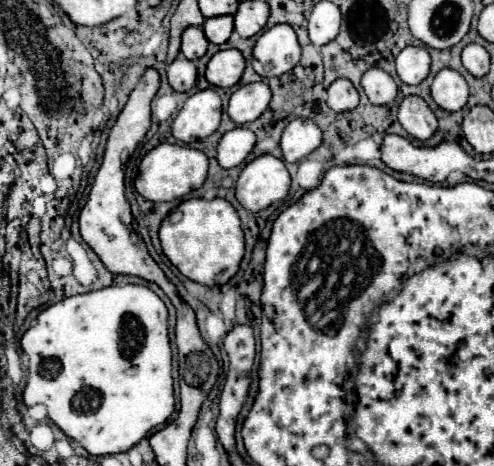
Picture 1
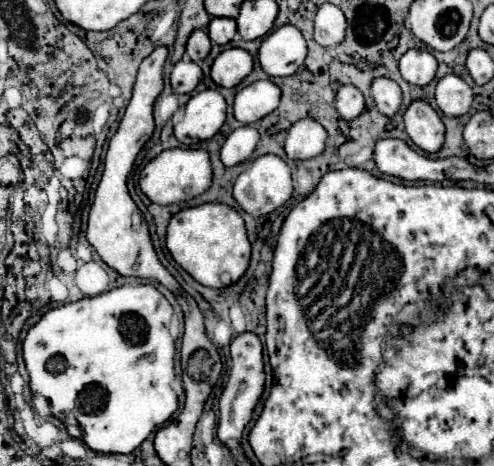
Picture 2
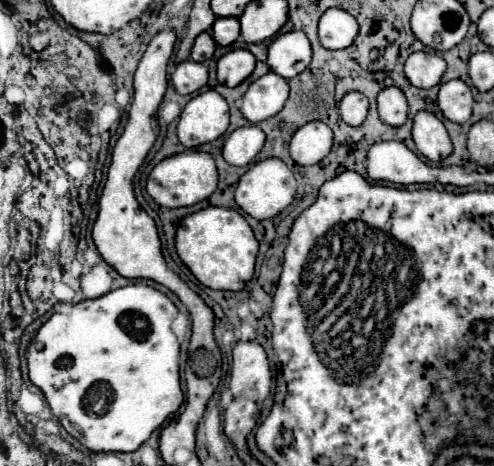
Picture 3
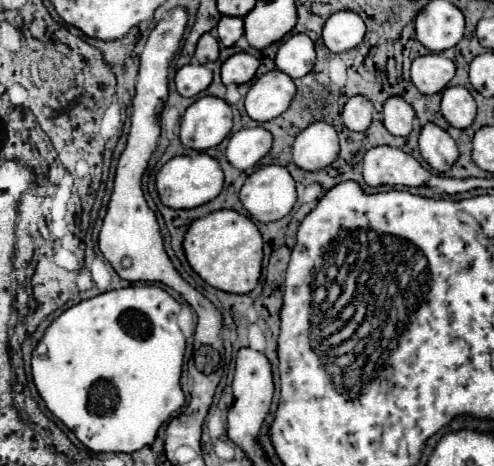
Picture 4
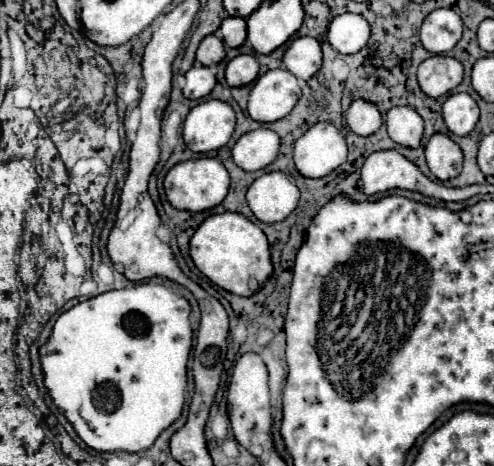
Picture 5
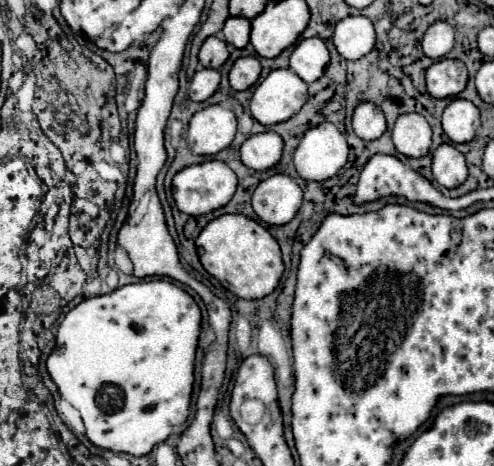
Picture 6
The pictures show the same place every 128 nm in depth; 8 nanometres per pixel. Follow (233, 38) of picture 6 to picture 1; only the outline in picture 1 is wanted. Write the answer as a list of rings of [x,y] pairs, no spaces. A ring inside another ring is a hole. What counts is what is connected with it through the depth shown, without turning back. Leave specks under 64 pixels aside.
[[[230,14],[226,16],[216,16],[216,18],[208,18],[202,26],[206,38],[214,44],[224,44],[228,42],[232,30],[234,30],[234,18]]]

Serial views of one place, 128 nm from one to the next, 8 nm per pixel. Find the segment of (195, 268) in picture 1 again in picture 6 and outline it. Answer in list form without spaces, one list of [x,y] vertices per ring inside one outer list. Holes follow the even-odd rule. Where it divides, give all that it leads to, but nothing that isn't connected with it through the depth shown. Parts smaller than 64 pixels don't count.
[[[224,214],[208,222],[196,238],[196,250],[204,270],[240,298],[268,296],[284,272],[278,242],[264,226],[242,214]]]

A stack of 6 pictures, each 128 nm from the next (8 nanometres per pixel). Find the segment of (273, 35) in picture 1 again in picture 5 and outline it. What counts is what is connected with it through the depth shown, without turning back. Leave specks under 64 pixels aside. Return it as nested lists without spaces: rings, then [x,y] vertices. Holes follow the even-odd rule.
[[[302,36],[290,42],[284,52],[282,64],[288,72],[292,72],[300,80],[310,80],[322,66],[320,42],[312,36]]]

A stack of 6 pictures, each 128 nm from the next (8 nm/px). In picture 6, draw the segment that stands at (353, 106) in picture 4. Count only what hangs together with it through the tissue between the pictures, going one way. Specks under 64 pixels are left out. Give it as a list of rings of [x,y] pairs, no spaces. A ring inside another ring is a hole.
[[[370,102],[358,104],[352,114],[352,128],[354,128],[354,134],[362,140],[380,138],[382,132],[386,130],[386,120],[384,120],[382,108],[376,104],[370,104]]]

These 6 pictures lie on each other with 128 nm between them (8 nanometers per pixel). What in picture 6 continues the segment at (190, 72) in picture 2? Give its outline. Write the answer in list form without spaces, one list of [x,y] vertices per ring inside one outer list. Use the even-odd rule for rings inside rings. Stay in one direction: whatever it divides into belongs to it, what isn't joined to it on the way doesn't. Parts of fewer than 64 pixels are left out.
[[[200,68],[194,74],[192,82],[190,82],[188,94],[190,94],[190,98],[194,102],[202,102],[202,100],[208,100],[216,92],[218,84],[220,84],[220,72],[218,70],[214,70],[214,68]]]

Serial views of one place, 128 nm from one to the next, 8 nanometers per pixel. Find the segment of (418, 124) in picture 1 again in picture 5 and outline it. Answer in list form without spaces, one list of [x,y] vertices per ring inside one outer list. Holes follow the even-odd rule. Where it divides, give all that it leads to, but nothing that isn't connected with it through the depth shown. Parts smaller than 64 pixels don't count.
[[[440,132],[432,134],[430,140],[424,146],[424,152],[426,152],[428,168],[438,180],[444,182],[444,180],[450,180],[450,178],[460,174],[460,170],[462,170],[462,150],[446,134],[440,134]]]

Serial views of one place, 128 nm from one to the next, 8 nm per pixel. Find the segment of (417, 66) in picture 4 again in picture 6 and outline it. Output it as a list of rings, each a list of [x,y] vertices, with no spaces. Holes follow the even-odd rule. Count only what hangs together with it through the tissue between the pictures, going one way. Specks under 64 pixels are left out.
[[[436,60],[426,70],[426,88],[434,98],[454,98],[468,82],[468,70],[460,60]]]

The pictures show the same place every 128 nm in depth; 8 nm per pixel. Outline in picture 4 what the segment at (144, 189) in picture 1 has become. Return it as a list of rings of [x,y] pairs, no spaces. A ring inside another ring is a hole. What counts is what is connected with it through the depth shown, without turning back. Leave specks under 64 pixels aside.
[[[198,152],[194,156],[174,156],[170,158],[156,176],[156,190],[168,208],[196,208],[214,200],[224,184],[224,174],[220,164],[208,156],[206,152]]]

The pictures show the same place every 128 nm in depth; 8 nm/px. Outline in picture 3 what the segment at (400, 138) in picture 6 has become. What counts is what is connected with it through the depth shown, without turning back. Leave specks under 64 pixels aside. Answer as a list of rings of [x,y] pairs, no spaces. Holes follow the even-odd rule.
[[[384,88],[378,96],[378,114],[390,126],[402,126],[408,118],[408,102],[400,88]]]

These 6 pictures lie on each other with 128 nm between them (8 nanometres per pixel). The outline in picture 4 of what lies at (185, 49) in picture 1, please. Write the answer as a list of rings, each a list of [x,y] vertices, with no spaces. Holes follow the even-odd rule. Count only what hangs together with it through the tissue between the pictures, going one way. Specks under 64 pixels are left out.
[[[206,32],[200,40],[198,40],[198,46],[196,46],[196,54],[194,58],[200,62],[200,64],[206,64],[206,62],[214,62],[220,54],[220,44],[216,40],[216,36],[212,32]]]

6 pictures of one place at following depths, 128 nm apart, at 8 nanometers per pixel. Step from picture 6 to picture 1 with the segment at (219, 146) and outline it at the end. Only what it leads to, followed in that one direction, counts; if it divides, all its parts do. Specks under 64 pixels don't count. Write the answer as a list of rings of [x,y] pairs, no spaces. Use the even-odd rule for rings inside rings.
[[[202,90],[192,94],[172,124],[172,134],[176,140],[192,142],[202,140],[216,132],[220,126],[222,102],[214,90]]]

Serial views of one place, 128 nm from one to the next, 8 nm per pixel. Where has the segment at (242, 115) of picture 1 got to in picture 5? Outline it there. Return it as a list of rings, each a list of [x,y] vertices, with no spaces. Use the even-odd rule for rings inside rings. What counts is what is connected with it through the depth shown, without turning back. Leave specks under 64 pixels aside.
[[[286,68],[268,70],[250,92],[248,114],[258,122],[276,122],[284,118],[300,98],[300,84]]]

